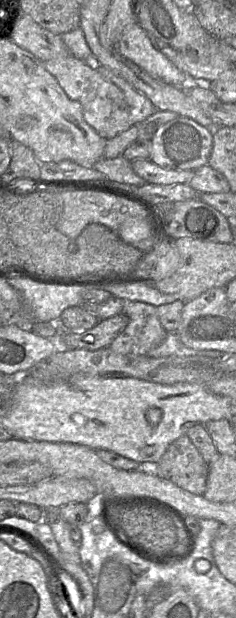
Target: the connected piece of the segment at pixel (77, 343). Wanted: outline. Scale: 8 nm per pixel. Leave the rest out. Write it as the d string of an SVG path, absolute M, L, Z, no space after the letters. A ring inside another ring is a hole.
M120 313L108 319L100 320L93 328L85 331L64 330L64 342L68 350L95 351L106 348L126 328L128 323L128 316Z

